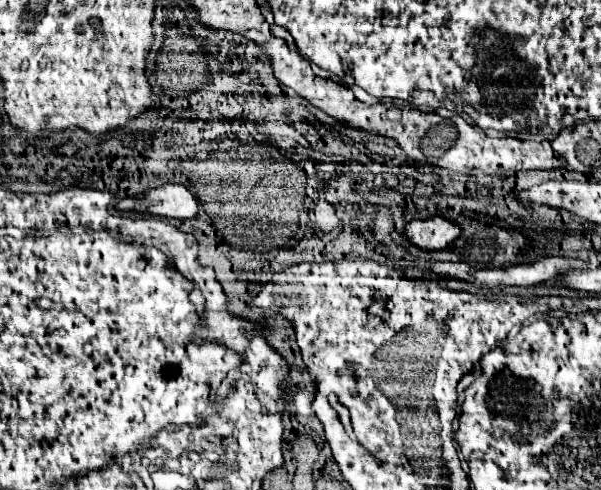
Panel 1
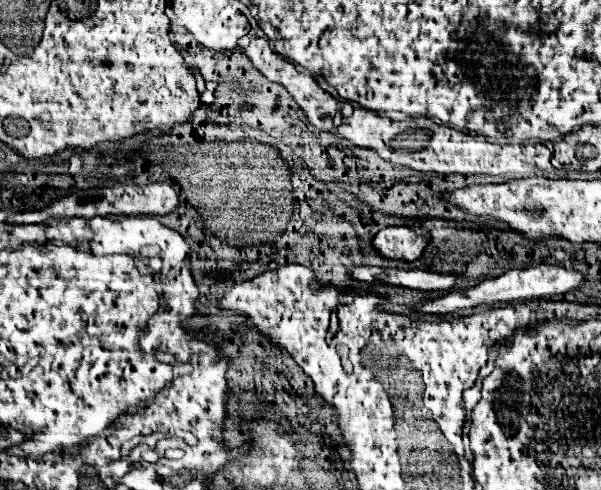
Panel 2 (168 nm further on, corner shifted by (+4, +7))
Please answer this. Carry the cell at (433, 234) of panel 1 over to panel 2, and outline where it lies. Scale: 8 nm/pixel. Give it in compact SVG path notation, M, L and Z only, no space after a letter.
M393 226L393 228L379 230L371 244L387 260L413 262L421 256L427 242L429 242L429 236L417 236L411 232L409 226Z

